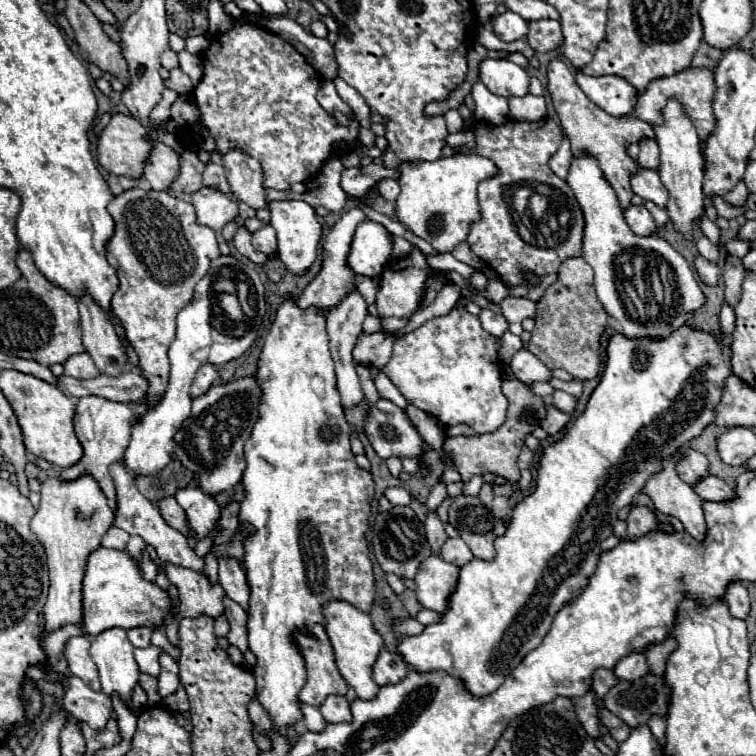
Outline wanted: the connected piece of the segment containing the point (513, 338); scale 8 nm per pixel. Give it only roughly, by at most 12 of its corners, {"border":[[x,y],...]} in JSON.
{"border":[[506,331],[500,337],[499,356],[509,365],[512,356],[529,342],[531,333],[520,337]]}

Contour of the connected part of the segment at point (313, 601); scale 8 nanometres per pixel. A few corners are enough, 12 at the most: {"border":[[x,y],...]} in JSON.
{"border":[[283,297],[239,533],[259,701],[303,719],[293,629],[375,601],[325,315]]}

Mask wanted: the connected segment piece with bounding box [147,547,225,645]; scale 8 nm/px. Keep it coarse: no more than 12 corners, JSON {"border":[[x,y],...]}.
{"border":[[147,549],[151,561],[179,591],[167,637],[177,645],[183,617],[223,613],[225,591],[193,569],[179,569]]}

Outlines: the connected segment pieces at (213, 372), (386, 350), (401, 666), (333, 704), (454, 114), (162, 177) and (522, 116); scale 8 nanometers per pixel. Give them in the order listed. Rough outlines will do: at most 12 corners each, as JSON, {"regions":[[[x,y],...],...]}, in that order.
{"regions":[[[203,365],[191,385],[191,397],[201,397],[217,379],[213,365]],[[361,331],[353,357],[381,369],[389,361],[397,337]],[[383,649],[373,665],[377,685],[399,683],[409,667]],[[331,695],[319,707],[327,723],[349,721],[349,701]],[[449,109],[443,117],[449,133],[461,131],[465,125],[457,109]],[[155,141],[143,177],[167,191],[179,169],[177,153]],[[509,97],[509,117],[537,121],[547,115],[545,99]]]}

